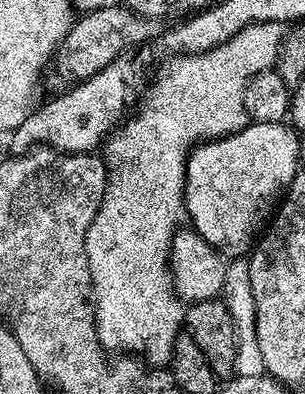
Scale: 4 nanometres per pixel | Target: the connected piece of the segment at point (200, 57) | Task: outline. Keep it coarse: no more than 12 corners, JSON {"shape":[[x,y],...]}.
{"shape":[[277,21],[160,67],[85,235],[104,349],[166,366],[187,157],[249,124]]}

